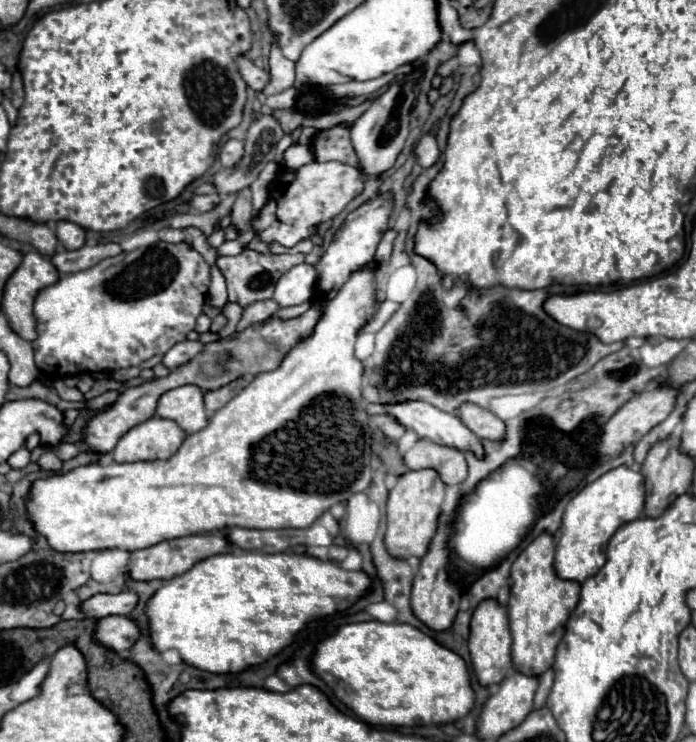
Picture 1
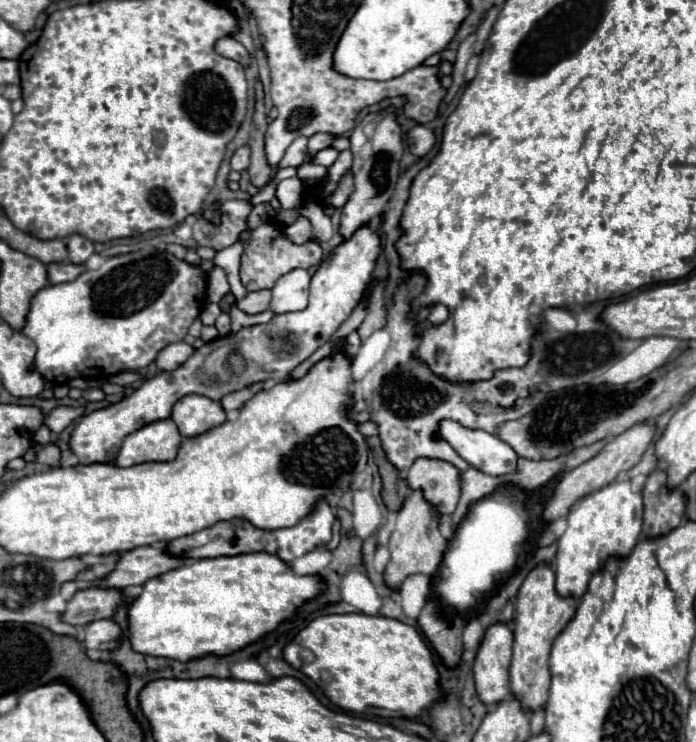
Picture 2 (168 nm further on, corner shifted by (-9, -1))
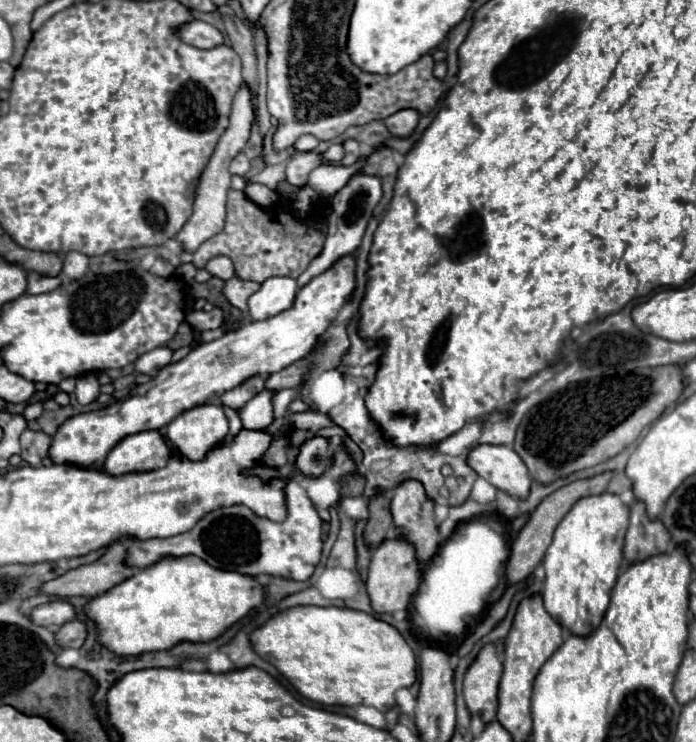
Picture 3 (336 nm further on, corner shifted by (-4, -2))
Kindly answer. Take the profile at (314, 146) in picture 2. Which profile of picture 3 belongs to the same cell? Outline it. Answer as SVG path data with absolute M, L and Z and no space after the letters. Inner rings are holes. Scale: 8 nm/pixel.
M297 152L287 166L287 182L293 186L305 186L311 170L323 162L321 152Z

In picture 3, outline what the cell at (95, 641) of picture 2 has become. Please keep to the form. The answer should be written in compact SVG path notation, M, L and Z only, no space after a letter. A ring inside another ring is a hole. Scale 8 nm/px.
M71 620L55 632L55 638L63 648L81 648L87 640L87 626L81 620Z

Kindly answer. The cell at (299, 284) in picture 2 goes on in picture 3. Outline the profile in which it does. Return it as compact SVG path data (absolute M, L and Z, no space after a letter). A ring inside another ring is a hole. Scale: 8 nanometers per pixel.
M289 276L269 278L261 284L261 290L249 298L251 320L265 320L283 310L289 310L295 302L297 280Z

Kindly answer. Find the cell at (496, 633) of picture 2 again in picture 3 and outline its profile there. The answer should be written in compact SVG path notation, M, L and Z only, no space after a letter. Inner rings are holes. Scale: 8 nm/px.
M485 644L469 670L465 672L463 696L471 714L477 714L485 724L497 714L497 688L501 680L501 660L495 644Z

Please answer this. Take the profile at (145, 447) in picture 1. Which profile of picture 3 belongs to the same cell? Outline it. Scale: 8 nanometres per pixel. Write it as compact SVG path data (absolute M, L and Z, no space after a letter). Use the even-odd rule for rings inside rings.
M143 430L125 436L107 456L105 472L111 476L127 472L147 472L163 468L169 462L171 450L159 430Z

